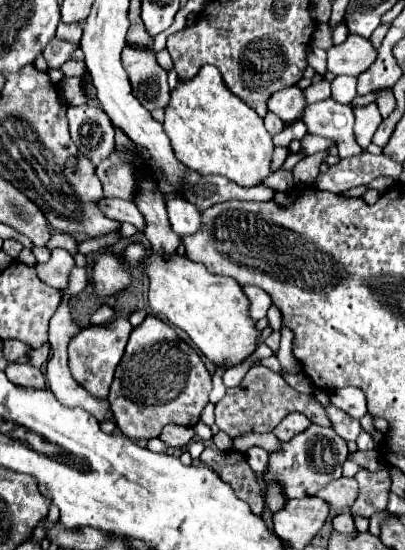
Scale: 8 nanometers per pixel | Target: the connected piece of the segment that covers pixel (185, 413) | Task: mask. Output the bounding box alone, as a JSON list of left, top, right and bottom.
[109,315,211,439]

